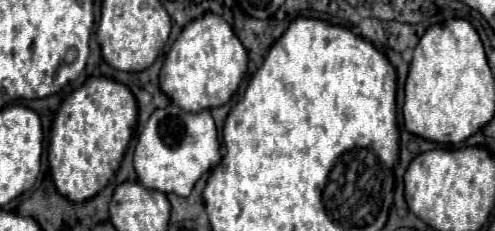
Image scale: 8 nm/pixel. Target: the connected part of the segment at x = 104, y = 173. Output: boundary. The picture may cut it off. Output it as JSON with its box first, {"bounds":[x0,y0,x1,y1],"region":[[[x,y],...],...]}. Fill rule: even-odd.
{"bounds":[48,77,135,203],"region":[[[89,77],[70,93],[55,115],[48,146],[49,174],[59,193],[75,203],[95,197],[119,169],[135,125],[135,97],[119,81]]]}

